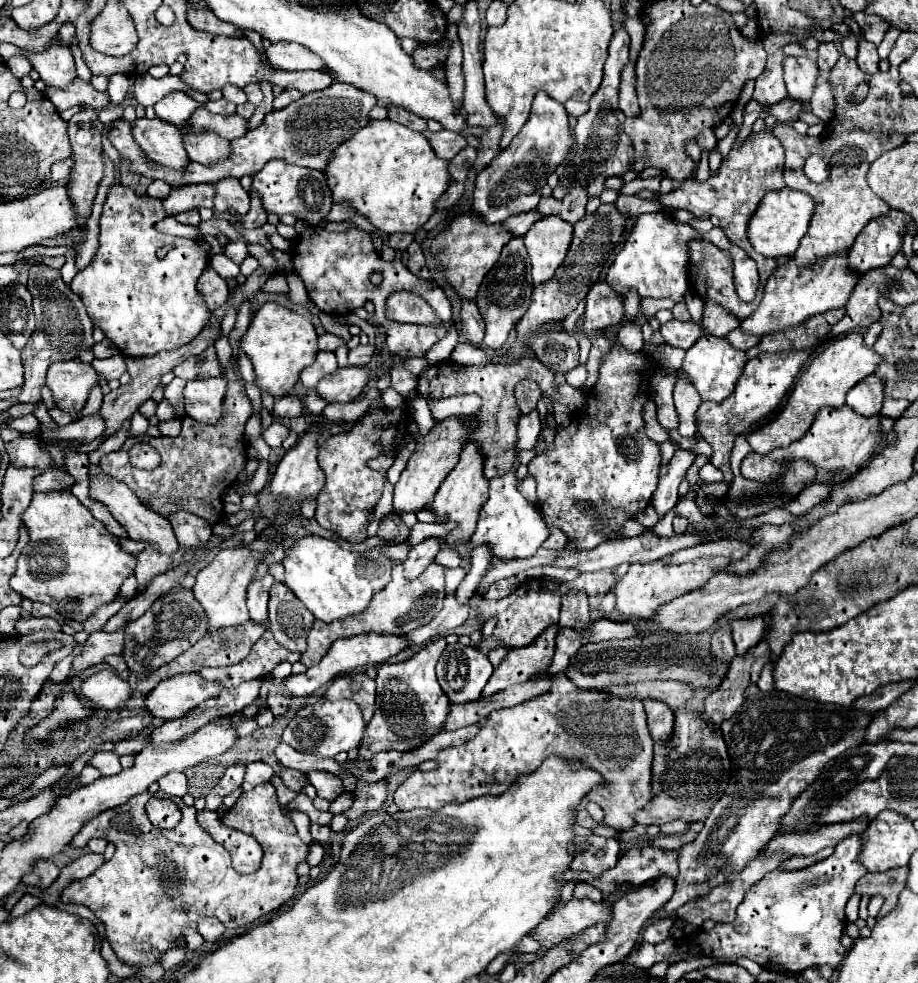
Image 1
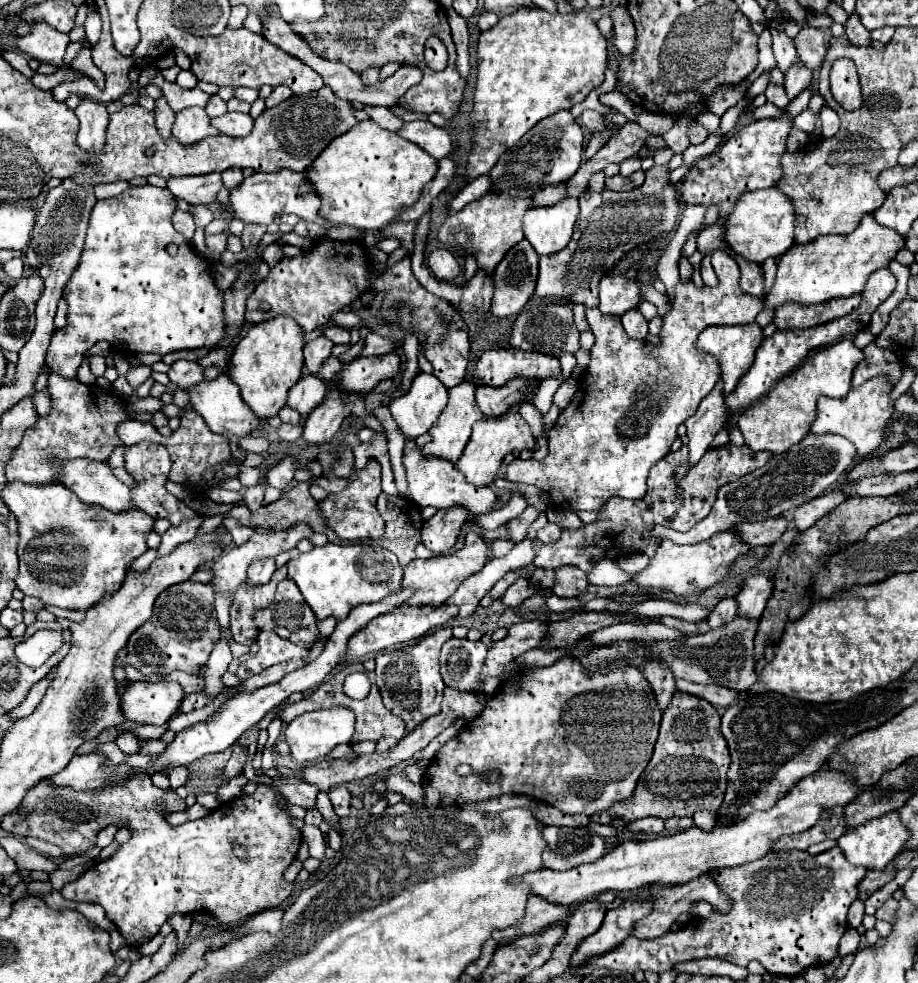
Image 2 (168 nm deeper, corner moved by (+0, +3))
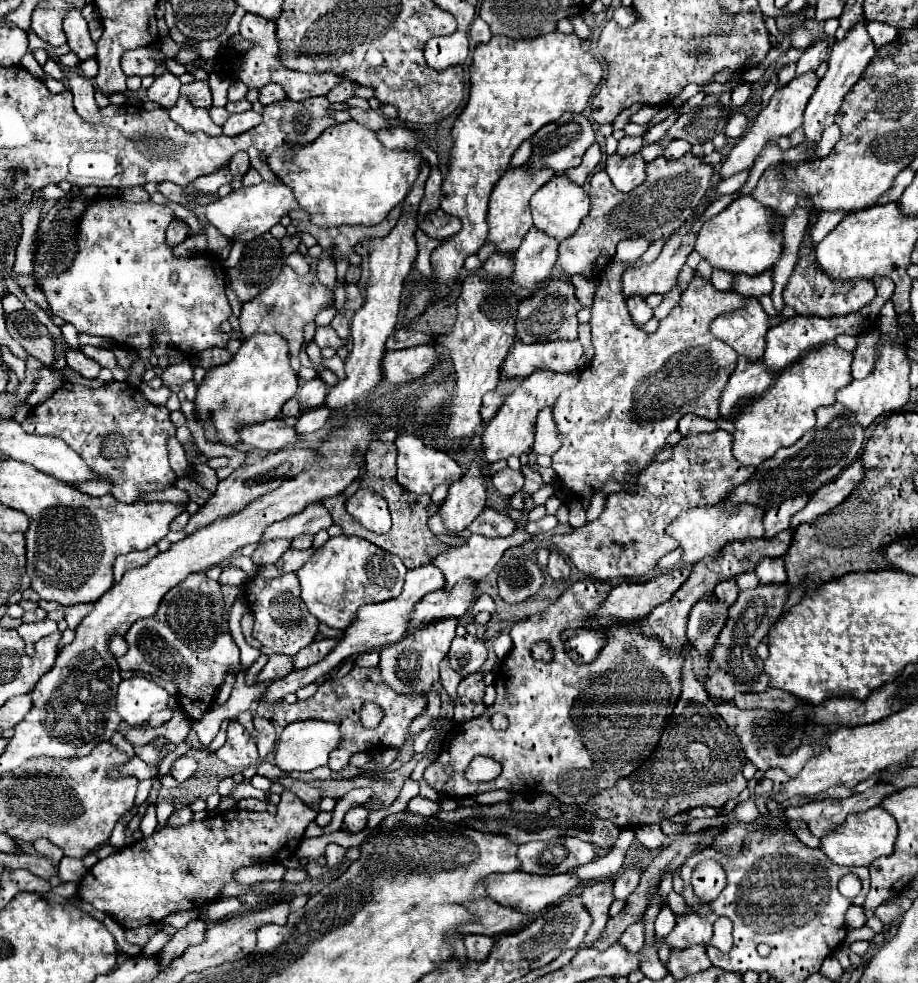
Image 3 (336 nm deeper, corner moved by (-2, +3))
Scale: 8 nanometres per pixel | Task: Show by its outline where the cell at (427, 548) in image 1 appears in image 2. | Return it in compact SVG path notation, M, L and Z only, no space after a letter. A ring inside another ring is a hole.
M450 506L438 510L422 526L424 546L438 554L448 552L458 542L460 530L466 520L468 520L468 510L464 510L464 506Z

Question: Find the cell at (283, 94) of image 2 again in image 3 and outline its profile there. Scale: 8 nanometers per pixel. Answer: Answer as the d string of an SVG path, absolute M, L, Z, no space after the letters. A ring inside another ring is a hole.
M268 84L268 86L264 86L264 88L260 90L260 104L262 104L262 106L268 106L268 104L272 104L272 102L280 102L280 100L284 100L284 98L286 98L284 88L278 86L278 84Z

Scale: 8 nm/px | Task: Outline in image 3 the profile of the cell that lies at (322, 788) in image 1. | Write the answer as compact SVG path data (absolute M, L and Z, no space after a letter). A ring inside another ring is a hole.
M354 806L346 812L344 816L344 824L348 826L348 830L354 834L354 832L360 832L364 826L366 826L366 818L368 818L368 810L364 806Z

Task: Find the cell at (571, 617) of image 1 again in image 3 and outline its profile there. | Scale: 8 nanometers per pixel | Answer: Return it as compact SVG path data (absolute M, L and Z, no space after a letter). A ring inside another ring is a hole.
M550 550L550 560L548 560L546 572L550 574L550 578L554 582L562 582L562 580L568 580L570 578L572 566L560 554L554 554L554 550Z

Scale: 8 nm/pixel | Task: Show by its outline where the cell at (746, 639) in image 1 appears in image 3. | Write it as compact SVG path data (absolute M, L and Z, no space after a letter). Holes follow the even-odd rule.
M764 558L756 566L756 576L760 584L784 584L786 582L786 570L782 566L782 558Z

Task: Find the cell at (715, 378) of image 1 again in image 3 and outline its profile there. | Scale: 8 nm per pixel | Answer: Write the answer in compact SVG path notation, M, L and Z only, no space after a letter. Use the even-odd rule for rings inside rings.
M746 298L748 304L734 314L718 316L710 332L732 346L738 356L746 356L750 362L756 362L764 354L766 332L768 332L768 314L762 310L756 298Z

